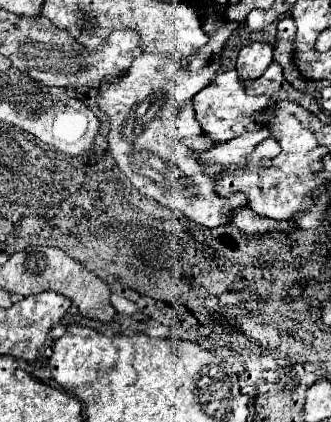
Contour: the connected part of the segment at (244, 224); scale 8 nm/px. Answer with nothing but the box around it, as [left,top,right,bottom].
[232,209,288,233]

